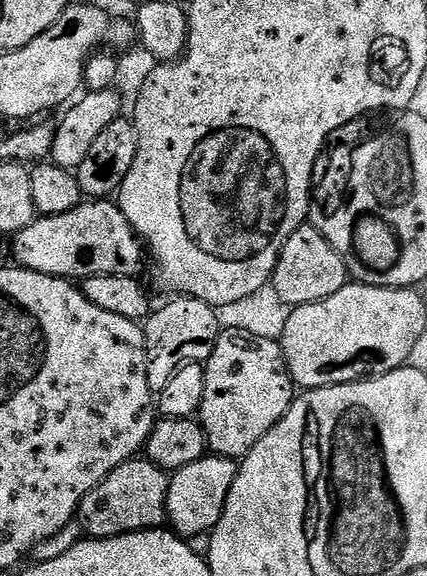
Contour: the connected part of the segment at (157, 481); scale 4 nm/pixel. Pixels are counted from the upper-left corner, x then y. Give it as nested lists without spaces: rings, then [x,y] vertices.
[[[141,457],[131,458],[120,464],[120,468],[112,471],[104,481],[96,484],[88,496],[78,506],[76,515],[83,531],[92,538],[111,538],[121,534],[131,534],[137,530],[157,530],[166,522],[166,505],[168,504],[168,490],[170,488],[170,474],[149,460]]]

